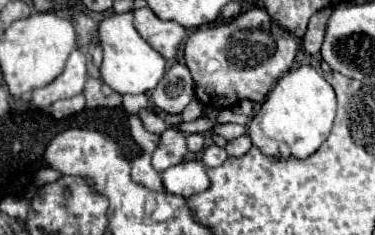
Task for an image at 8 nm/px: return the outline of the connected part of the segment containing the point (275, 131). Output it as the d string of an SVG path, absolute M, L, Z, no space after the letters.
M300 65L284 73L260 105L248 125L248 135L262 153L272 157L310 157L328 137L336 115L336 95L332 85L312 67Z

